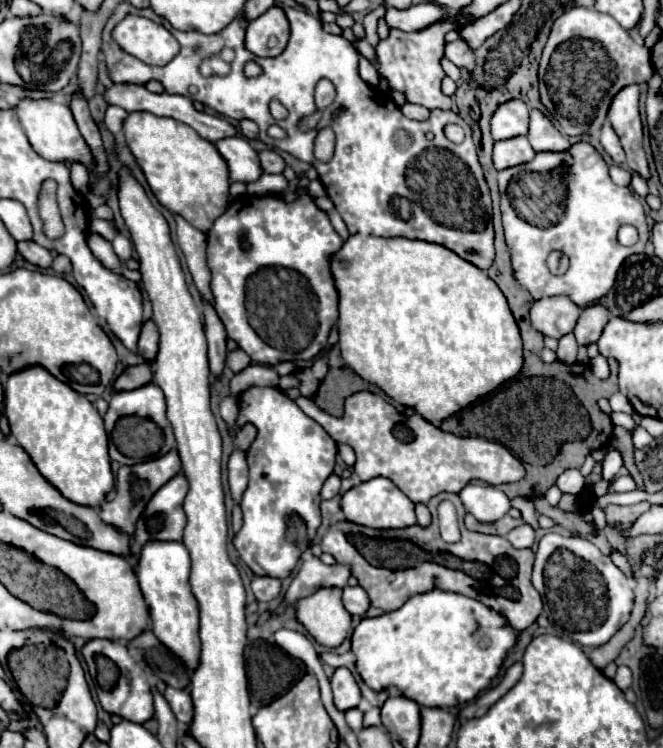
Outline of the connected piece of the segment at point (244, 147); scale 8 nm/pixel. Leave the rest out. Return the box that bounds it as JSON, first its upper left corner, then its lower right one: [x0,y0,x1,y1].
[216,136,262,184]

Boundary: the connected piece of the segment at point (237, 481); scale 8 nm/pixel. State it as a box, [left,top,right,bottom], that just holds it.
[228,450,248,504]

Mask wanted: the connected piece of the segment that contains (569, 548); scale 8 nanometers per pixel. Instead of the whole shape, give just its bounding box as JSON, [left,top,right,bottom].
[532,532,634,646]

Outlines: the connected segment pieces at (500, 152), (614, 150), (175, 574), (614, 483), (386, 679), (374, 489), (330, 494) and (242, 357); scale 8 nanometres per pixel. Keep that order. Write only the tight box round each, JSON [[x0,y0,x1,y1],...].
[[494,136,536,170],[600,122,626,164],[138,540,200,670],[608,476,637,493],[352,590,516,708],[342,478,416,528],[322,474,340,500],[226,348,250,372]]

